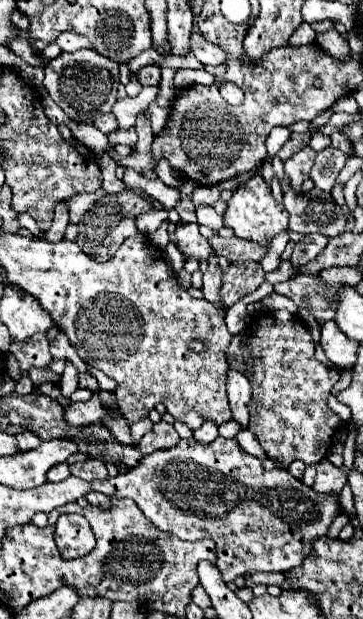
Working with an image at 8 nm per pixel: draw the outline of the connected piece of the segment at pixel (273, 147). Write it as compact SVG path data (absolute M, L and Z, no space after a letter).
M287 127L273 129L269 133L269 137L267 137L267 151L269 151L269 155L275 155L283 147L283 143L289 139L289 135L291 135L291 131Z

